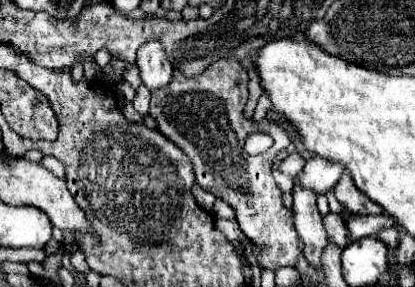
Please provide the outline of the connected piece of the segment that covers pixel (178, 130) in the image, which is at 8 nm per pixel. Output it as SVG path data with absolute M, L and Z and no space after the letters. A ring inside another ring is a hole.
M219 59L211 63L201 75L197 77L183 77L179 71L173 73L173 81L167 87L161 87L157 91L151 91L151 109L149 115L157 121L157 129L171 139L193 163L193 171L197 177L197 183L205 189L211 191L215 197L223 199L235 209L237 223L241 231L249 237L253 245L259 247L259 265L263 269L277 269L277 267L295 267L301 251L303 251L303 241L299 239L293 223L293 213L283 207L281 201L281 189L277 187L273 179L273 159L275 155L285 149L289 141L289 133L285 127L279 123L273 123L273 117L265 117L261 123L253 123L253 119L243 117L243 107L247 103L249 91L247 91L247 73L245 69L235 61L235 59ZM251 133L269 133L275 139L275 145L261 153L261 155L249 155L245 151L245 139Z

